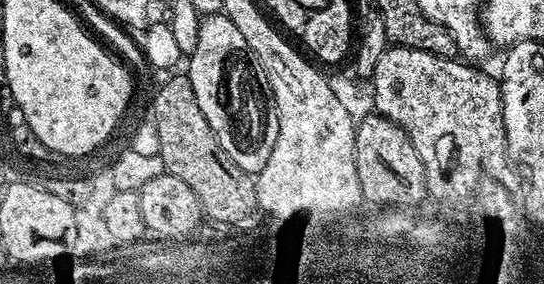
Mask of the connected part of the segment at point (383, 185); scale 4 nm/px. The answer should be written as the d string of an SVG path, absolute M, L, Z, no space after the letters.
M371 115L356 124L356 169L364 200L372 204L390 204L388 206L419 205L420 199L425 199L428 196L428 187L422 170L422 162L418 158L418 150L414 150L414 142L401 128L394 122L390 122L385 116Z

